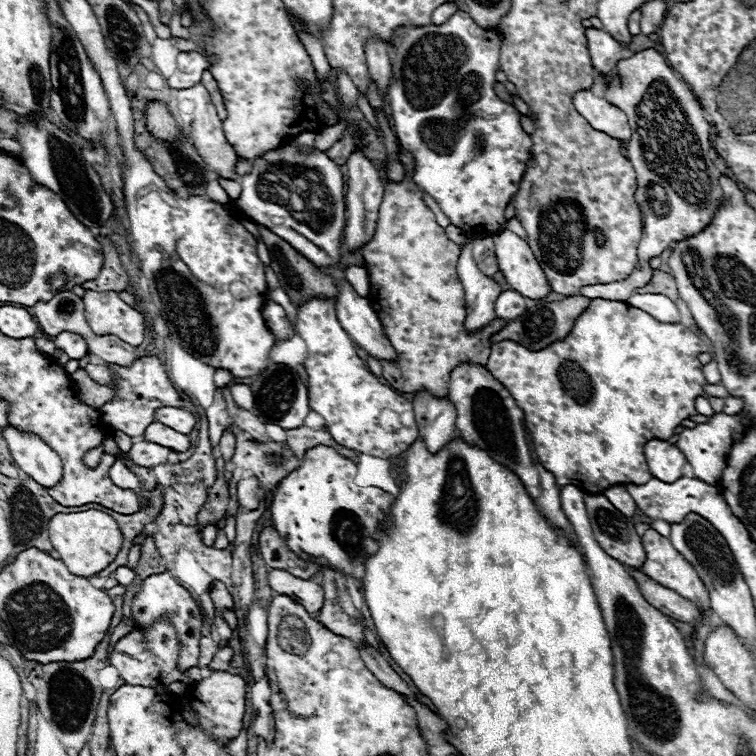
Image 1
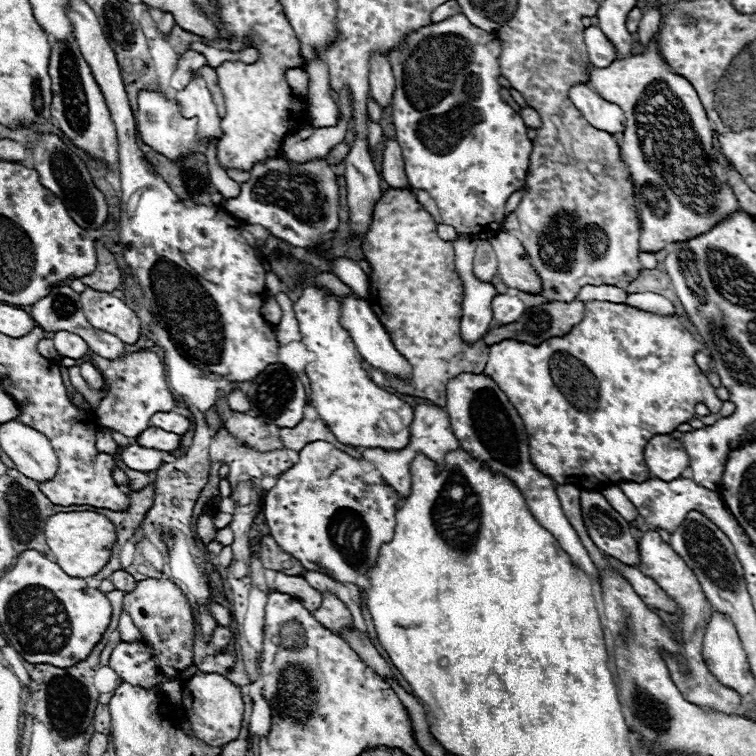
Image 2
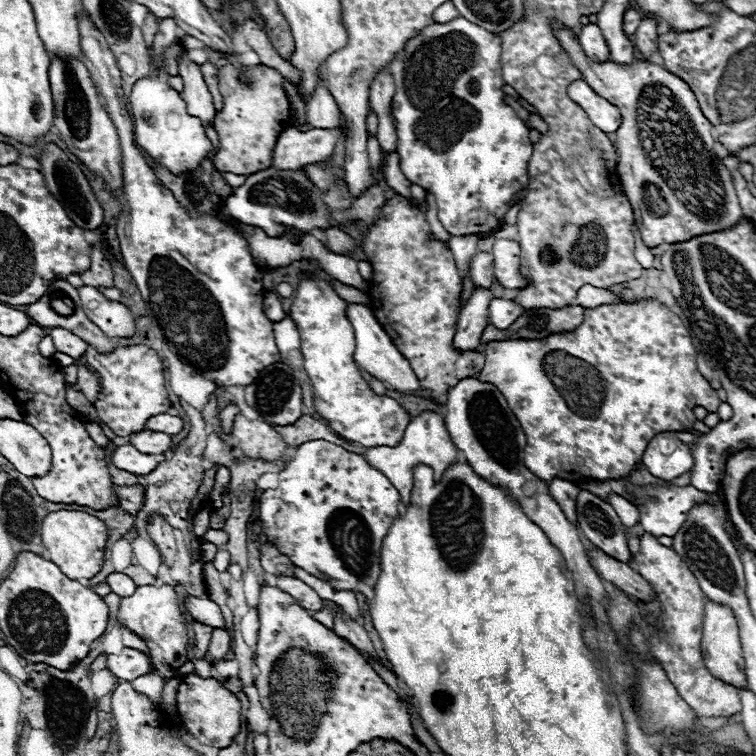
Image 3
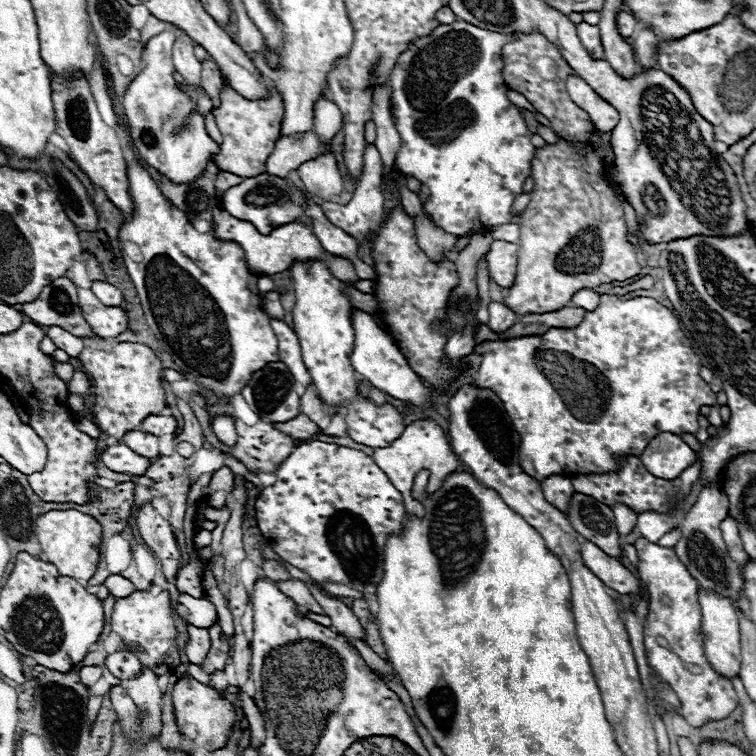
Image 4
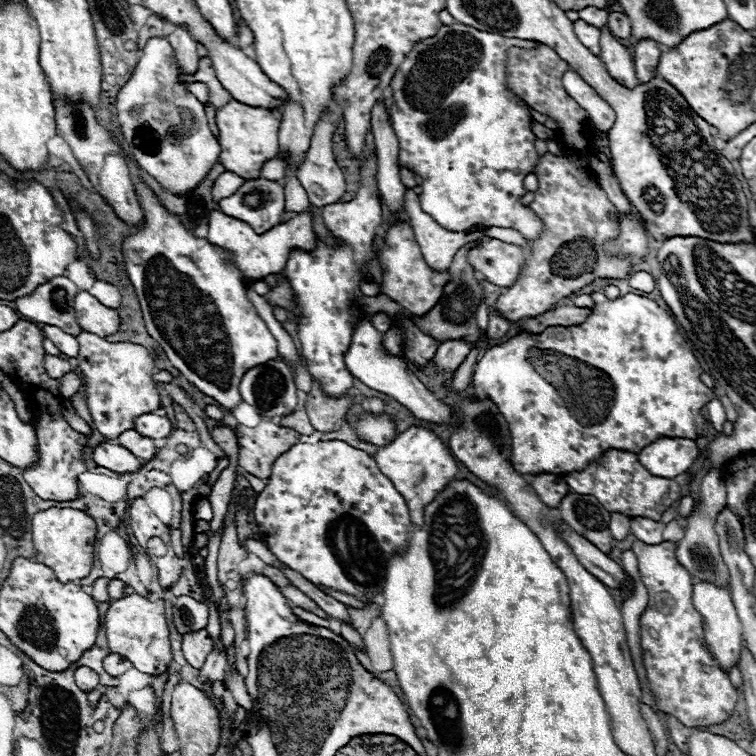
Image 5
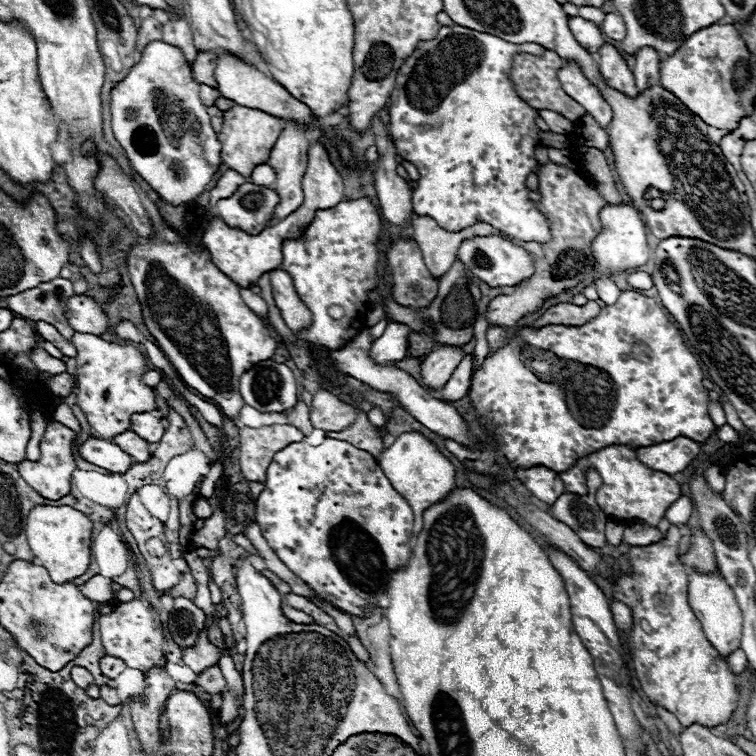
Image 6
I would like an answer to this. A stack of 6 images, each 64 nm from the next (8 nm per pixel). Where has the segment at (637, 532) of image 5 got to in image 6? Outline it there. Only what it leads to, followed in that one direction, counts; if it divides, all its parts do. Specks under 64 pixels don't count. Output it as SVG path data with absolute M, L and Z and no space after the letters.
M632 522L624 530L624 540L622 544L628 546L648 546L660 538L660 532L644 522Z

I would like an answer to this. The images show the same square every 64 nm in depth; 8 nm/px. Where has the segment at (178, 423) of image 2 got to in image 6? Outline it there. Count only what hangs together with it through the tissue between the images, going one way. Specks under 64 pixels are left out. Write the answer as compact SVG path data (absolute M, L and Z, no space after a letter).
M144 412L144 414L136 414L132 416L132 432L136 432L142 440L148 440L150 444L158 442L164 434L164 424L160 418L154 418L152 414Z

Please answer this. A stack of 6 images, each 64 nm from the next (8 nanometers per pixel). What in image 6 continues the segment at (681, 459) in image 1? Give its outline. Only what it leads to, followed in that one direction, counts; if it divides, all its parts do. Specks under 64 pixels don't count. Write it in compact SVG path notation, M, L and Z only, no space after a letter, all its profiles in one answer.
M678 436L670 442L662 442L654 446L642 446L636 450L638 460L642 464L670 476L676 472L682 472L698 456L698 452L700 452L700 446L686 436Z

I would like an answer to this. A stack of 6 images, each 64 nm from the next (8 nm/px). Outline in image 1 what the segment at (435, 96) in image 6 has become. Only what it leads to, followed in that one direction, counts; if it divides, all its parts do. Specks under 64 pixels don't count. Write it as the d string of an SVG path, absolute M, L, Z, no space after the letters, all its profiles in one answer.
M458 10L440 26L398 28L394 42L388 46L388 56L392 58L394 76L388 90L388 102L398 142L414 156L416 168L412 172L412 182L422 192L428 192L448 220L462 232L500 234L506 222L502 220L506 204L512 194L518 192L532 148L530 136L522 130L518 110L502 102L494 92L496 72L500 70L500 36L476 26L466 12Z

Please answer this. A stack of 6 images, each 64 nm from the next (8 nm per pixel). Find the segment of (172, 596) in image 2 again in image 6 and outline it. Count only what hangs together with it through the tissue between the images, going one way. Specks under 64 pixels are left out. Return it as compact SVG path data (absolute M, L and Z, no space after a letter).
M142 600L132 602L110 602L98 608L98 626L104 652L108 656L116 656L128 664L128 668L136 670L150 670L152 666L160 666L166 662L164 658L164 634L160 622L156 622L156 612Z

